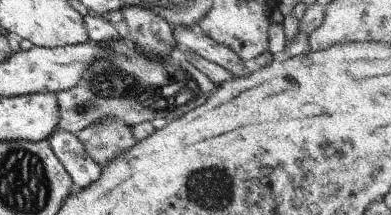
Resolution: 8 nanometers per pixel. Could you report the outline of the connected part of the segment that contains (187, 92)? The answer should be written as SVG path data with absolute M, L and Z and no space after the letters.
M123 40L99 43L107 45L106 58L90 62L75 86L55 94L60 116L57 128L76 135L85 126L104 118L120 120L129 127L155 118L169 122L204 103L215 89L215 85L187 61L171 59L167 54L148 56L135 46L127 47Z

